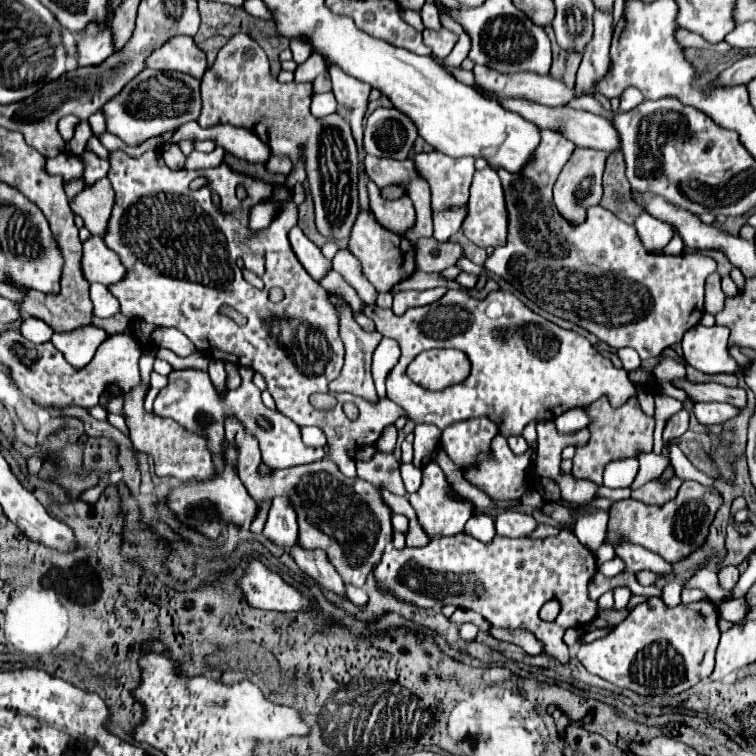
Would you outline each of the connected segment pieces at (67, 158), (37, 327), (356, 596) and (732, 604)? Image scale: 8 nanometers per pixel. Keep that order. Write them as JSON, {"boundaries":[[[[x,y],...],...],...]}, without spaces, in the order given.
{"boundaries":[[[[60,153],[54,159],[46,159],[46,165],[52,165],[52,173],[60,173],[64,177],[64,181],[70,181],[74,177],[82,177],[84,173],[84,165],[80,163],[80,159],[76,155],[68,155],[68,153]]],[[[24,319],[24,325],[20,327],[20,331],[22,331],[22,335],[24,335],[28,341],[32,341],[32,343],[36,343],[36,345],[48,343],[48,341],[52,339],[52,333],[54,333],[48,325],[44,325],[44,323],[38,321],[38,319]]],[[[346,585],[346,597],[354,603],[354,605],[360,605],[364,607],[368,603],[368,595],[362,587],[352,587],[352,585]]],[[[744,597],[733,599],[721,605],[719,614],[721,617],[731,622],[738,622],[748,612],[749,606]]]]}

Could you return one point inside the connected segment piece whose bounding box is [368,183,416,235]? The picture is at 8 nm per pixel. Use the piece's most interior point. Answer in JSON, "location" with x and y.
{"location":[397,215]}

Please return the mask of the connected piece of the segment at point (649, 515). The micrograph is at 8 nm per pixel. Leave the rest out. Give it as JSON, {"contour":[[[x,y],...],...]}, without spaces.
{"contour":[[[684,481],[676,499],[660,507],[644,505],[634,499],[618,501],[610,507],[612,511],[610,511],[610,523],[608,523],[608,543],[616,543],[618,539],[624,537],[660,555],[668,563],[676,563],[706,541],[708,527],[714,521],[714,515],[720,503],[722,503],[722,497],[714,487],[704,487],[694,481]]]}

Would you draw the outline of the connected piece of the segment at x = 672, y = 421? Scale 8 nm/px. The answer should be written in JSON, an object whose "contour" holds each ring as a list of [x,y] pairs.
{"contour":[[[680,409],[676,415],[672,415],[664,429],[664,441],[674,441],[682,437],[688,431],[688,421],[690,421],[690,413],[686,409]]]}

